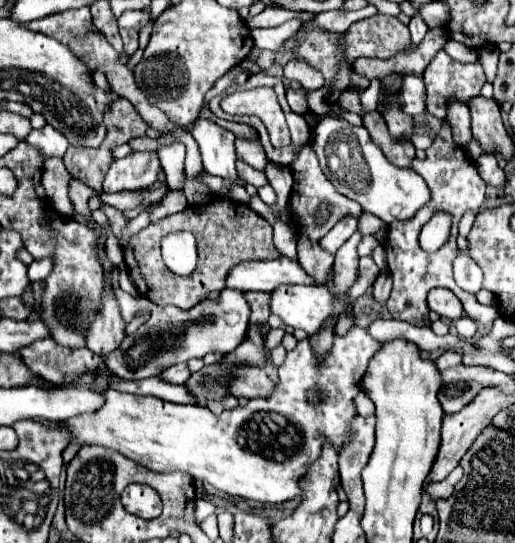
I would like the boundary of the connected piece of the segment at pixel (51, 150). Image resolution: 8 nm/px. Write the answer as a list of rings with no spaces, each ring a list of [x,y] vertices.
[[[46,124],[46,126],[40,128],[40,130],[32,130],[30,136],[26,138],[26,142],[38,146],[38,148],[42,150],[44,158],[50,158],[50,156],[64,156],[66,148],[68,148],[66,136],[64,136],[60,130],[52,128],[50,124]]]

